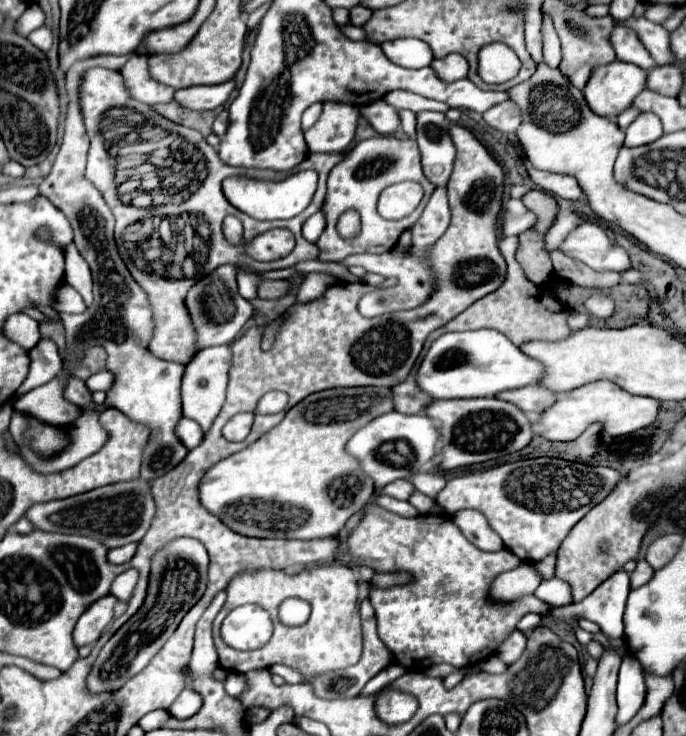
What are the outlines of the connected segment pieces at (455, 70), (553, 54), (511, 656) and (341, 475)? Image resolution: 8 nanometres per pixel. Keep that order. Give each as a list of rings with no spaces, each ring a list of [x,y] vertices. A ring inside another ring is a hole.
[[[450,53],[444,59],[436,59],[432,63],[432,69],[438,73],[438,77],[442,77],[442,81],[448,81],[448,83],[464,79],[468,73],[466,59],[458,53]]]
[[[544,15],[544,63],[548,67],[560,65],[560,41],[554,31],[554,25],[550,25],[550,17]]]
[[[514,631],[504,643],[502,643],[502,649],[498,649],[498,657],[504,661],[504,663],[514,663],[520,659],[520,655],[524,653],[526,649],[526,635],[520,633],[520,631]]]
[[[352,387],[314,393],[292,407],[286,417],[258,443],[216,463],[202,481],[202,505],[218,515],[232,531],[266,539],[324,539],[336,537],[344,523],[370,499],[372,479],[348,451],[346,441],[370,419],[394,411],[390,387]]]

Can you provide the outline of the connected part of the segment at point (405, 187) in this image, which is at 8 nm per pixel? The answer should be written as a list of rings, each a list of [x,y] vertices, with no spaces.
[[[396,183],[380,193],[377,210],[382,217],[388,215],[394,215],[394,219],[406,217],[410,211],[418,207],[420,199],[422,199],[422,189],[418,185]]]

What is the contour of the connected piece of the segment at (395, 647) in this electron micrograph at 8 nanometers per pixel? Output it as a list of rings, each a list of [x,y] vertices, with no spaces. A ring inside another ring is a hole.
[[[370,507],[360,521],[360,525],[354,529],[354,533],[348,539],[358,565],[374,567],[382,573],[406,569],[414,575],[414,581],[408,585],[398,587],[380,588],[370,592],[368,598],[375,611],[377,631],[388,651],[392,653],[394,661],[402,665],[408,671],[424,671],[426,667],[434,663],[450,663],[456,667],[474,665],[480,659],[496,653],[498,645],[516,629],[516,623],[530,611],[544,613],[546,603],[538,601],[534,595],[522,597],[522,601],[506,603],[504,607],[492,605],[492,599],[488,595],[490,581],[508,569],[514,569],[520,559],[514,557],[508,549],[502,551],[482,551],[474,547],[462,531],[454,525],[454,521],[446,515],[418,515],[418,517],[400,517],[392,511],[386,511],[382,507]]]

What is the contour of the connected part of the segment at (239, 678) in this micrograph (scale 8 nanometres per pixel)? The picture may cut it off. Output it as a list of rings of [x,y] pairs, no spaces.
[[[230,673],[228,677],[226,677],[226,693],[228,693],[230,697],[234,697],[234,699],[238,699],[238,697],[244,693],[246,685],[248,685],[248,679],[246,679],[244,675]]]

